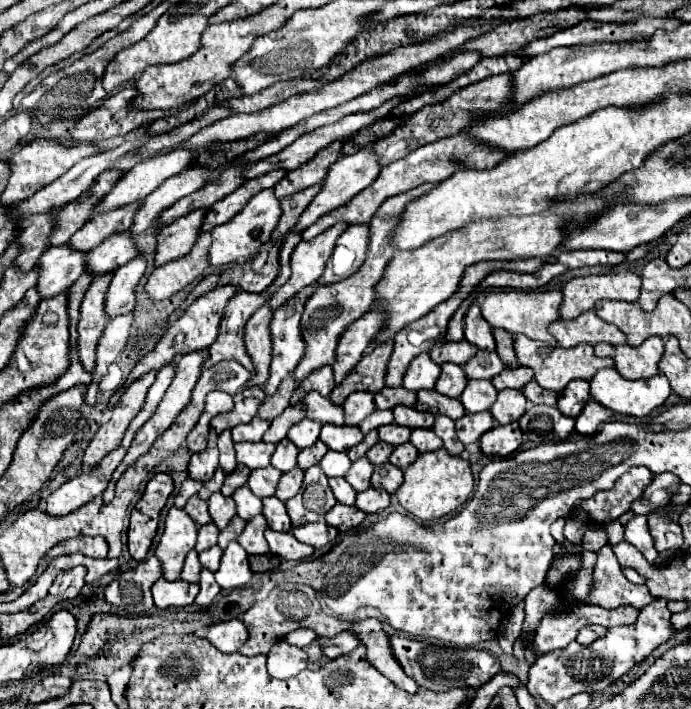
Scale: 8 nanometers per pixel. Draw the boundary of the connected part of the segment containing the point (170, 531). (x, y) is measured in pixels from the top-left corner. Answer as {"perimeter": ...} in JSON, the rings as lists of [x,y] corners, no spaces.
{"perimeter":[[[171,508],[165,518],[165,528],[155,548],[155,556],[161,562],[163,578],[173,582],[179,580],[183,560],[187,552],[195,546],[197,540],[197,526],[181,508]]]}

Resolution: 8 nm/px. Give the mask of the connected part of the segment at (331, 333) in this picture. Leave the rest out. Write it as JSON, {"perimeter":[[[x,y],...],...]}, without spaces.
{"perimeter":[[[423,184],[419,188],[413,188],[411,192],[403,192],[403,196],[391,196],[391,200],[385,200],[369,222],[369,228],[371,228],[369,252],[367,252],[367,258],[361,264],[361,268],[353,276],[349,276],[341,282],[317,286],[315,292],[307,298],[305,310],[301,316],[305,354],[299,360],[297,368],[293,370],[295,382],[301,382],[307,374],[311,374],[313,370],[317,370],[321,366],[331,366],[335,360],[337,340],[339,340],[343,328],[347,328],[347,324],[351,324],[353,320],[357,320],[361,314],[365,314],[367,310],[371,310],[375,306],[375,284],[377,284],[377,280],[381,280],[383,268],[385,268],[387,260],[393,256],[391,244],[387,244],[387,236],[391,236],[391,228],[395,228],[395,224],[399,220],[399,212],[403,212],[403,208],[411,200],[415,200],[415,196],[423,196],[423,192],[429,192],[431,188],[433,188],[433,184]]]}

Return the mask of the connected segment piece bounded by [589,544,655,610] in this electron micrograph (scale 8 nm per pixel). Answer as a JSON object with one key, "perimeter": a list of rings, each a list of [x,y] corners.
{"perimeter":[[[605,544],[599,550],[597,564],[595,564],[595,584],[589,598],[589,604],[603,606],[607,610],[613,610],[621,604],[629,604],[633,608],[645,608],[655,598],[651,596],[647,586],[631,584],[617,562],[617,556],[611,550],[611,544]]]}

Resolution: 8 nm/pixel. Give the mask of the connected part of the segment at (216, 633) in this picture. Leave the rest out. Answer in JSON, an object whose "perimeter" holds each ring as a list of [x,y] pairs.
{"perimeter":[[[227,620],[227,622],[213,624],[205,638],[221,652],[233,654],[247,642],[247,636],[249,632],[241,620]]]}

